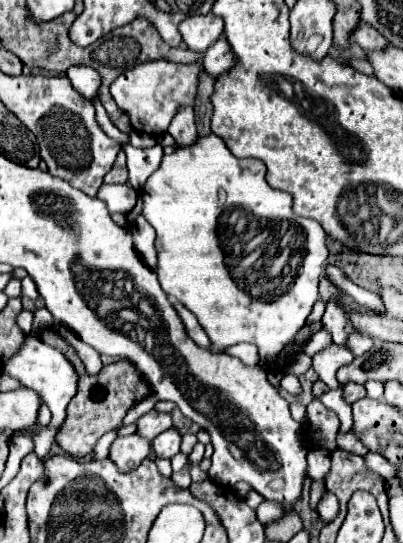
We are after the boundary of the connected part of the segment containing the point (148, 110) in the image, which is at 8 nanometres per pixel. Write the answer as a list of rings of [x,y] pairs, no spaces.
[[[154,60],[138,64],[132,70],[126,70],[110,84],[110,94],[116,100],[118,108],[128,114],[130,124],[136,132],[162,136],[168,130],[168,124],[180,110],[180,106],[194,106],[198,94],[198,78],[204,74],[202,64],[174,64],[168,60]]]

